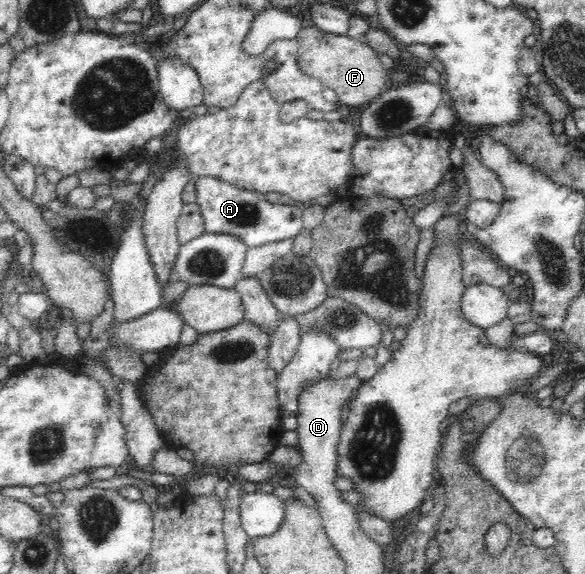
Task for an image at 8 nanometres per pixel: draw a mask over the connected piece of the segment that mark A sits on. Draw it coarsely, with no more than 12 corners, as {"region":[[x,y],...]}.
{"region":[[193,178],[204,233],[249,247],[295,237],[301,204]]}

